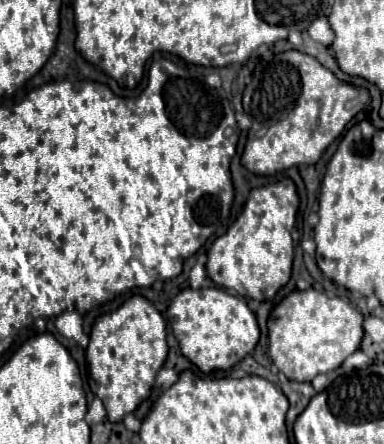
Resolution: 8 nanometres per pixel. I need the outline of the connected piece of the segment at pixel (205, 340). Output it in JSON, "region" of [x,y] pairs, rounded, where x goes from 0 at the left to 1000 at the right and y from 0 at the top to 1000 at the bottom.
{"region":[[[487,649],[466,658],[435,694],[435,721],[477,802],[534,842],[617,824],[638,802],[659,793],[680,752],[669,716],[648,689],[628,671],[570,649]]]}

